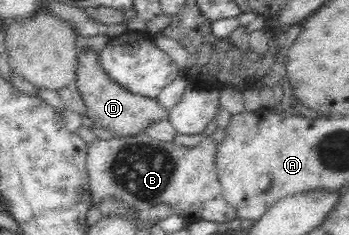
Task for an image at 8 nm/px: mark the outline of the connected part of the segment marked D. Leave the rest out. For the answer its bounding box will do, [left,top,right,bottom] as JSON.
[76,47,169,137]

